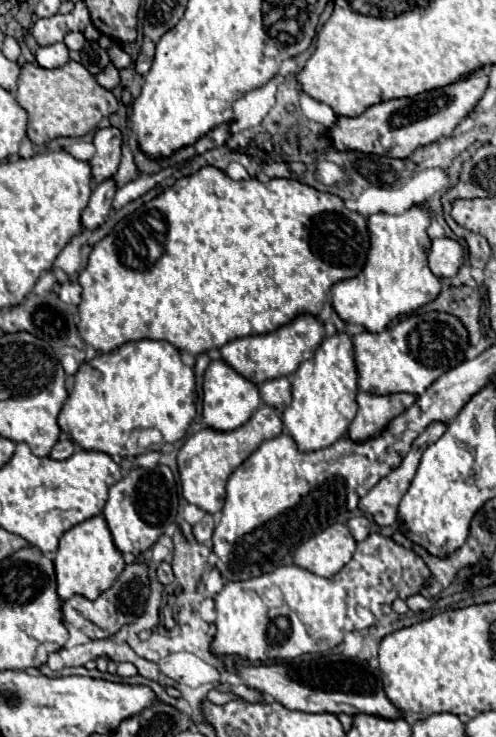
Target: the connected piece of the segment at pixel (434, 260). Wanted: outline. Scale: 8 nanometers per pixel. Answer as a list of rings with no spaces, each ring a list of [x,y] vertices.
[[[434,238],[428,254],[428,266],[434,276],[452,278],[462,264],[462,246],[450,238]]]

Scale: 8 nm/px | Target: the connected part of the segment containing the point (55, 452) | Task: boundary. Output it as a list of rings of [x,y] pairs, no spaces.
[[[60,436],[60,440],[54,444],[54,448],[50,452],[50,458],[66,460],[74,454],[74,450],[76,450],[76,444],[72,440],[68,440],[68,436]]]

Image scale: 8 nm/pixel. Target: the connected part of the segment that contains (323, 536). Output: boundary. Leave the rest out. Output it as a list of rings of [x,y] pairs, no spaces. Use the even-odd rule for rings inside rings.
[[[332,524],[324,532],[320,532],[318,536],[312,536],[304,544],[300,544],[294,554],[294,560],[298,566],[302,566],[306,570],[310,570],[318,576],[330,578],[330,576],[334,576],[334,572],[340,572],[350,562],[354,552],[356,552],[356,540],[350,536],[348,526],[346,524]]]

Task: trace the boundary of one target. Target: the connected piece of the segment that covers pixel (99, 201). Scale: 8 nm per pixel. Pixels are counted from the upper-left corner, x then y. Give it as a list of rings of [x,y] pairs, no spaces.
[[[106,180],[106,182],[94,186],[90,202],[82,212],[82,230],[94,232],[96,228],[100,228],[106,222],[106,218],[112,210],[114,192],[116,192],[114,180]]]

